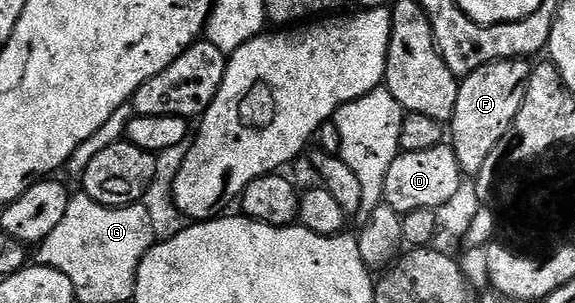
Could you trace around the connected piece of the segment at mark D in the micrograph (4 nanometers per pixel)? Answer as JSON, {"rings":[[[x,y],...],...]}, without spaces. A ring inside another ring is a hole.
{"rings":[[[443,141],[436,149],[423,149],[421,153],[402,151],[390,164],[384,177],[384,203],[404,216],[416,209],[442,209],[458,195],[464,176],[460,169],[460,161],[456,157],[453,146]]]}

